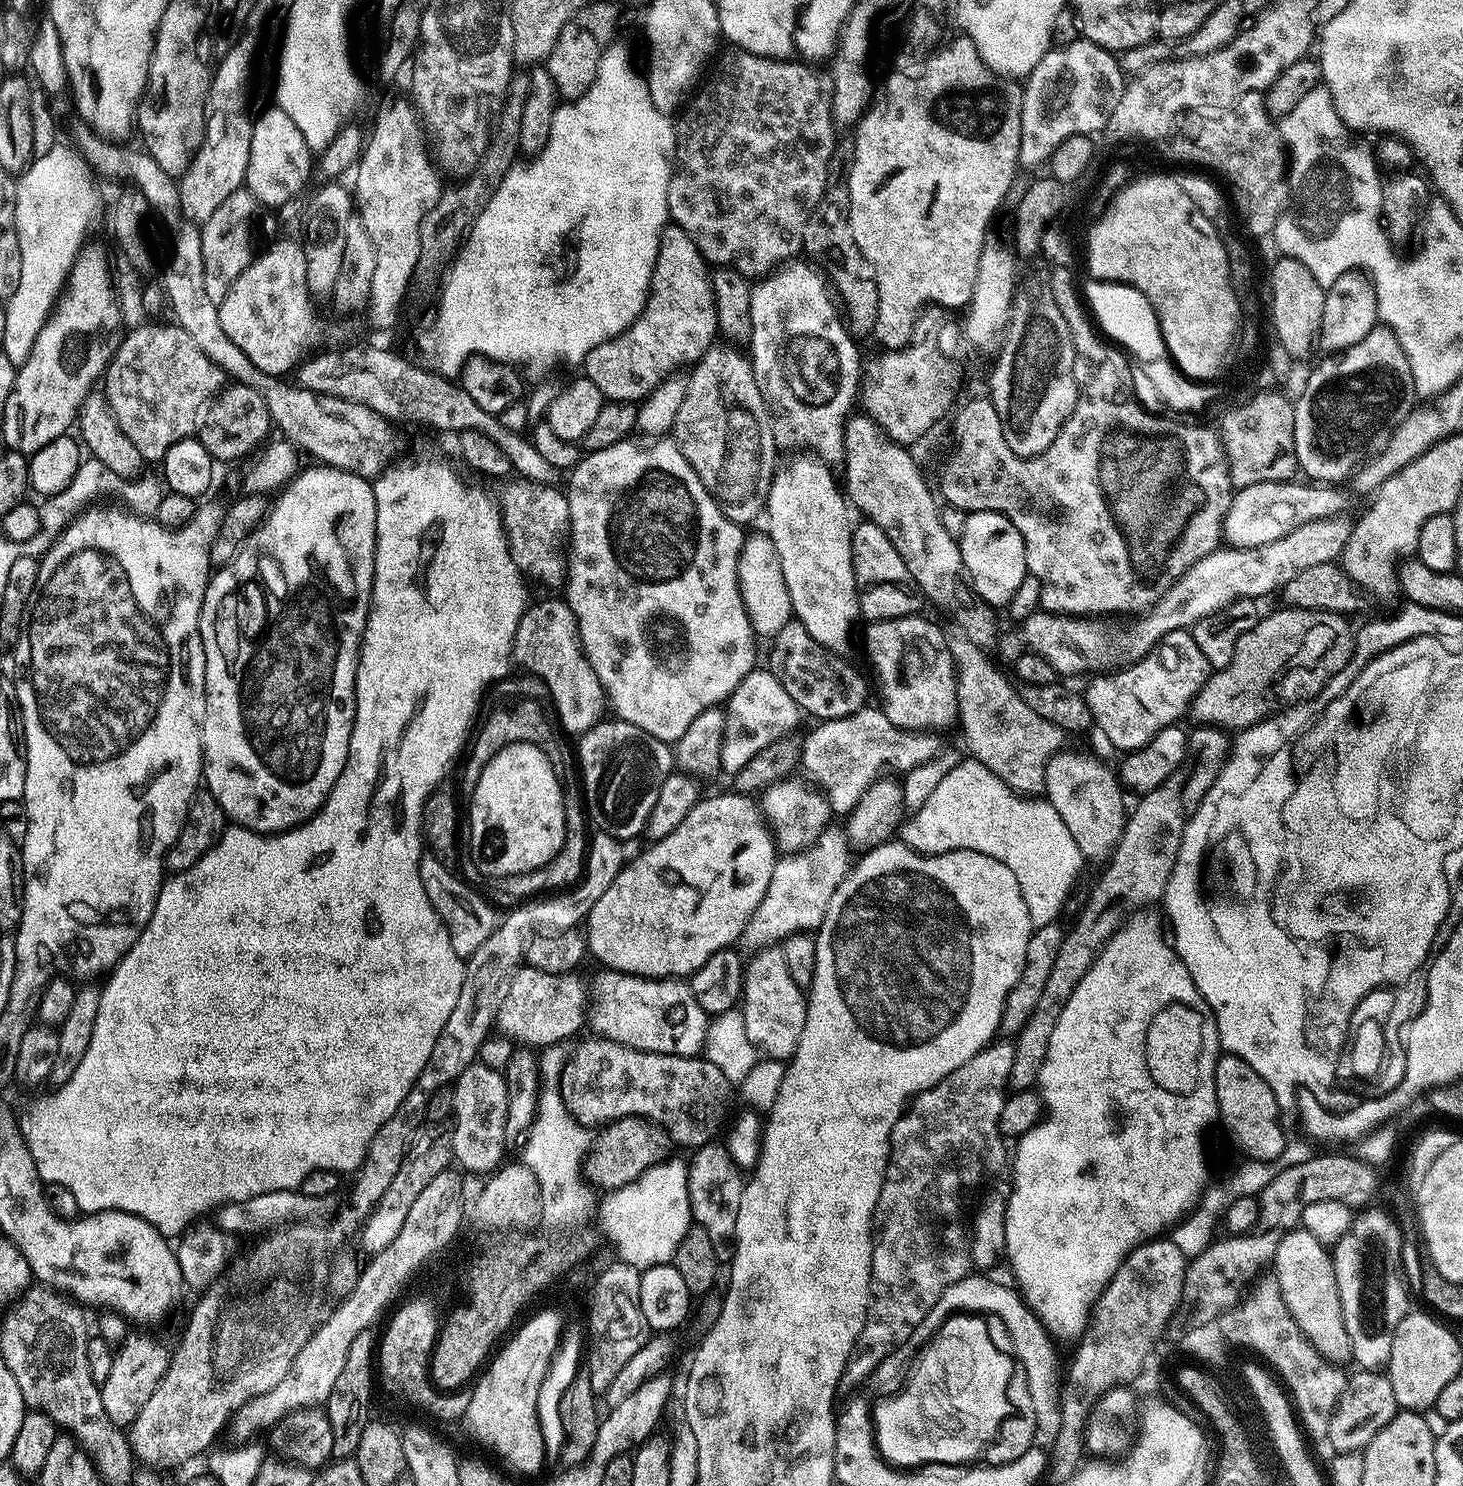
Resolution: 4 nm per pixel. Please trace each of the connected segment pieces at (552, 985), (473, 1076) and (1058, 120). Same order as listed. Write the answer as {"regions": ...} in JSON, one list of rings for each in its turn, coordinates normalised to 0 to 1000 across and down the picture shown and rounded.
{"regions":[[[[356,650],[350,655],[349,669],[346,669],[346,674],[343,674],[342,681],[339,683],[341,694],[347,699],[355,704],[362,704],[365,707],[372,707],[375,704],[382,703],[382,700],[388,700],[396,691],[400,691],[401,682],[403,678],[403,668],[394,655],[376,655],[373,653],[368,653],[363,650]]],[[[327,715],[323,716],[319,720],[316,720],[312,729],[308,730],[308,735],[309,765],[308,765],[308,769],[311,783],[315,783],[314,785],[318,789],[319,789],[319,788],[331,789],[330,790],[338,789],[340,786],[342,785],[343,781],[345,780],[345,779],[344,779],[344,774],[346,774],[347,734],[344,721],[335,719]]],[[[739,26],[717,33],[700,55],[697,111],[699,114],[713,112],[729,93],[754,90],[770,57],[765,40],[749,29]]]]}

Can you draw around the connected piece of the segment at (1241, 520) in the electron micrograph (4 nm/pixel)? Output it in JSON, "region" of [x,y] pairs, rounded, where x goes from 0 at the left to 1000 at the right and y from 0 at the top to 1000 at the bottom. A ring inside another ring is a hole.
{"region":[[[860,324],[860,327],[852,327],[843,333],[842,340],[837,349],[836,363],[843,369],[859,369],[865,365],[874,365],[882,359],[900,350],[910,350],[921,342],[921,334],[913,327],[906,327],[902,324]]]}

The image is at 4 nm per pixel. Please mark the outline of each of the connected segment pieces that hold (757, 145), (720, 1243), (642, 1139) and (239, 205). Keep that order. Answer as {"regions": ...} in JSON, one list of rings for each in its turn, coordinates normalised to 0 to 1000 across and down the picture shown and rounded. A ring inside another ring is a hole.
{"regions":[[[[504,32],[498,34],[500,35],[496,36],[492,41],[491,40],[489,41],[490,43],[487,52],[484,55],[483,53],[481,55],[481,60],[480,57],[478,61],[472,65],[470,72],[467,73],[468,75],[465,83],[463,81],[461,84],[462,104],[457,126],[457,144],[459,150],[463,151],[466,155],[469,155],[469,157],[472,157],[472,160],[474,160],[474,166],[477,166],[477,168],[485,178],[497,179],[512,187],[521,187],[537,176],[546,173],[544,172],[548,172],[552,147],[563,130],[567,104],[573,94],[573,84],[569,80],[569,49],[566,47],[560,48],[558,46],[560,45],[553,44],[544,39],[519,38],[515,35],[509,35]]],[[[494,769],[481,770],[479,773],[475,773],[472,778],[473,783],[471,783],[470,787],[473,820],[480,828],[483,828],[483,830],[485,830],[485,836],[488,836],[489,839],[489,847],[493,849],[500,849],[502,839],[500,834],[503,830],[504,812],[507,809],[509,792]]],[[[436,751],[420,754],[418,756],[412,757],[408,762],[410,762],[404,768],[403,775],[398,784],[398,791],[405,791],[404,796],[408,800],[424,799],[435,794],[442,787],[453,784],[456,781],[454,781],[457,778],[456,774],[454,773],[455,765],[446,757]]],[[[165,125],[146,144],[144,144],[142,148],[139,149],[137,153],[137,172],[139,180],[139,189],[141,192],[141,200],[146,205],[150,205],[152,201],[157,195],[157,192],[168,182],[168,179],[174,174],[172,170],[172,139],[174,135],[169,126]]]]}

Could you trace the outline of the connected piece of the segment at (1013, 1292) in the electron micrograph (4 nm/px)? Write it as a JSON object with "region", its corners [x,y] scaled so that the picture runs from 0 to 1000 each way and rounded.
{"region":[[[663,857],[658,863],[655,863],[652,865],[647,866],[644,873],[641,873],[641,876],[636,882],[636,884],[633,884],[633,887],[625,893],[624,898],[622,898],[619,903],[617,904],[610,912],[607,912],[607,915],[612,915],[612,918],[607,918],[606,915],[602,917],[596,924],[595,929],[597,930],[597,935],[601,939],[607,939],[614,935],[617,933],[617,930],[622,931],[622,929],[617,927],[617,918],[620,918],[625,913],[629,910],[629,907],[636,906],[634,900],[641,900],[637,899],[636,896],[641,892],[641,890],[647,886],[648,880],[656,880],[658,883],[671,883],[671,882],[679,882],[682,883],[693,900],[693,904],[696,907],[696,911],[700,915],[700,919],[703,922],[703,929],[704,929],[704,935],[705,935],[705,941],[707,941],[707,946],[708,946],[708,964],[709,965],[721,965],[725,961],[725,948],[723,947],[723,926],[722,929],[722,910],[719,908],[719,904],[716,902],[714,892],[711,886],[703,879],[699,874],[698,870],[694,866],[688,867],[686,864],[683,864],[681,861],[675,861],[675,858]]]}

